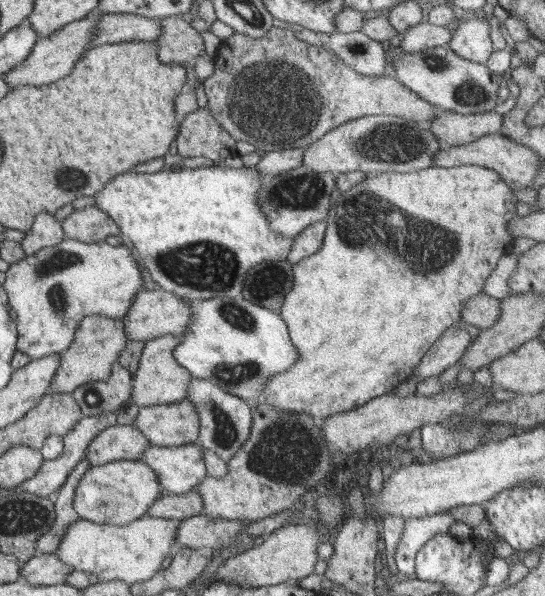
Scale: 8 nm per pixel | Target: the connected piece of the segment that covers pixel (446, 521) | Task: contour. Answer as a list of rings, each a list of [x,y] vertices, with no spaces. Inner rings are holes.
[[[449,510],[432,516],[414,517],[405,521],[404,532],[396,549],[396,564],[400,573],[415,576],[415,556],[420,547],[438,534],[448,534],[449,526],[458,522]]]

